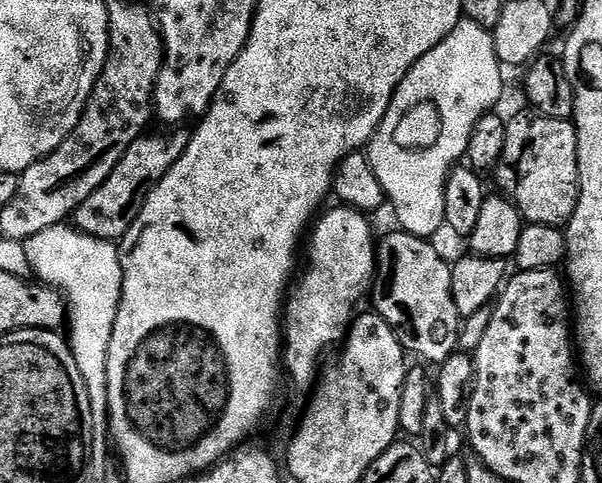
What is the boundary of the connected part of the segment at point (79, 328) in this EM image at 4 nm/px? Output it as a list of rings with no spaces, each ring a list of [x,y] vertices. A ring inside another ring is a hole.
[[[70,224],[44,228],[44,232],[36,232],[36,236],[26,239],[25,245],[33,277],[59,291],[66,303],[70,351],[76,360],[76,368],[80,368],[84,388],[88,388],[92,423],[95,427],[105,427],[108,422],[108,344],[112,344],[112,328],[122,299],[118,246],[111,239],[93,238]]]

